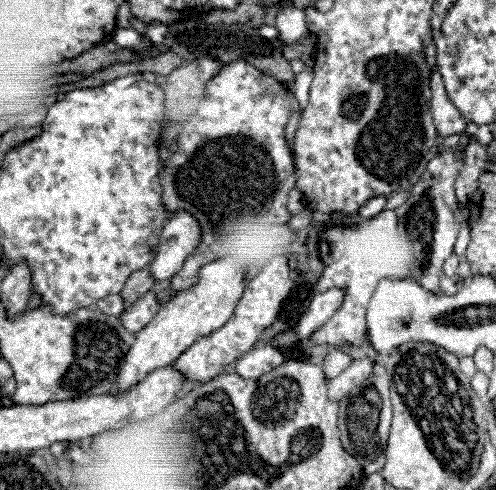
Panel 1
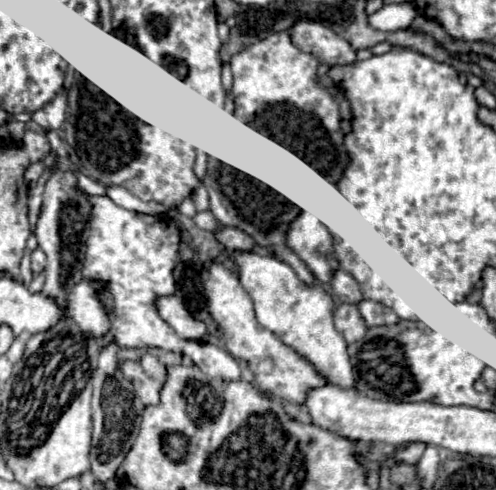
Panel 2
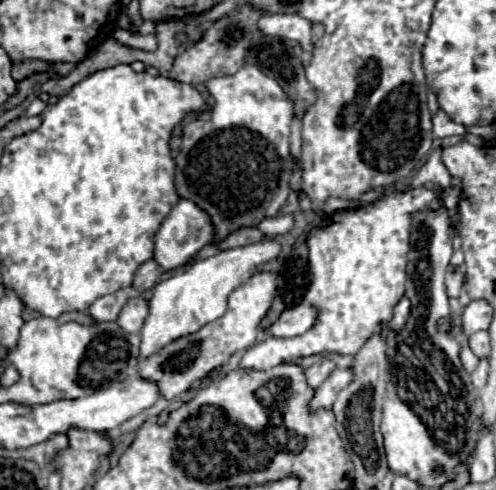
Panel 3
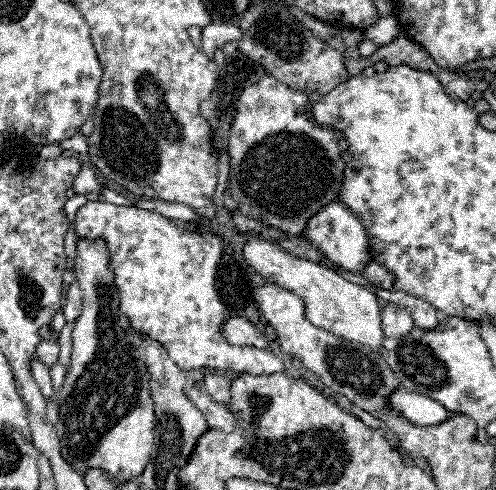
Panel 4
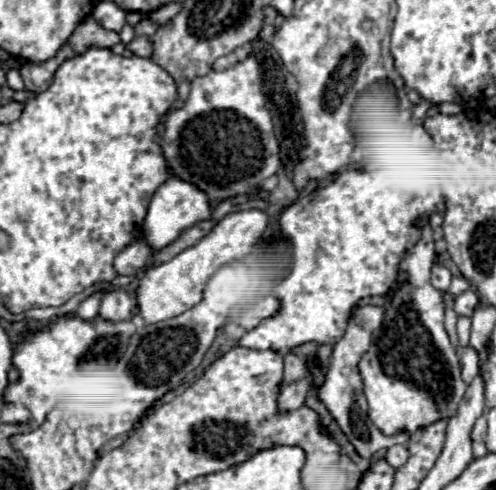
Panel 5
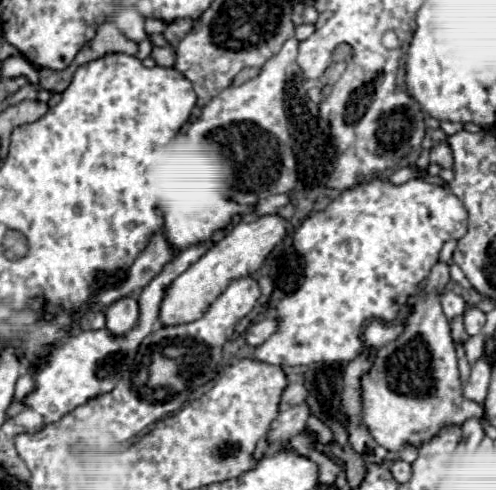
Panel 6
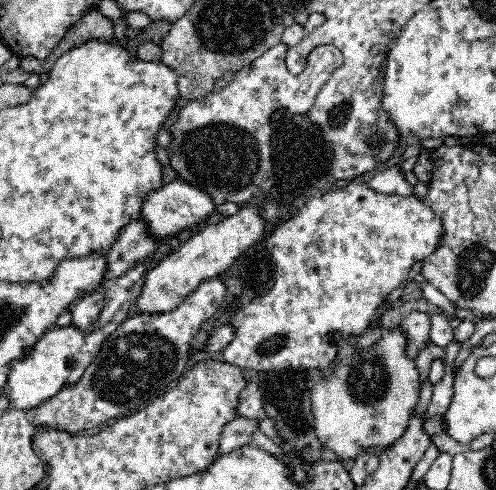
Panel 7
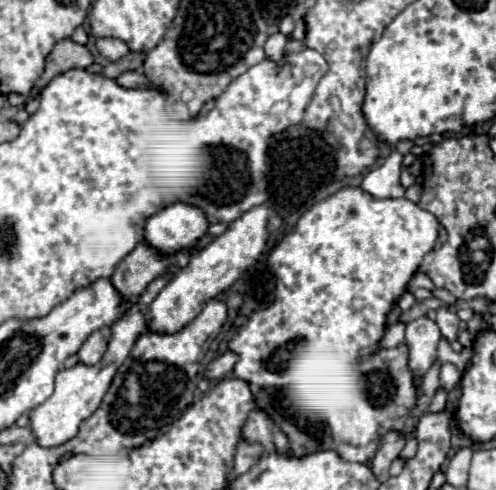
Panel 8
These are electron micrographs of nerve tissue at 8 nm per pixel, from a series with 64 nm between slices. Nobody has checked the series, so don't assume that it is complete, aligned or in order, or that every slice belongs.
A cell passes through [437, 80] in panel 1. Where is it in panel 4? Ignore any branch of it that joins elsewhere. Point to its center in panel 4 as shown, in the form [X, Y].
[78, 144]

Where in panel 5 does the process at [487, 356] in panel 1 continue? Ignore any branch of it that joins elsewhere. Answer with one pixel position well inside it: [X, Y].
[466, 304]

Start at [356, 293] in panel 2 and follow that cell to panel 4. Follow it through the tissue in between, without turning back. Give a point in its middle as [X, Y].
[376, 275]

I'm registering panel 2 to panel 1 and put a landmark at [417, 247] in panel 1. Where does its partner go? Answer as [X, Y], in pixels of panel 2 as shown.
[74, 238]

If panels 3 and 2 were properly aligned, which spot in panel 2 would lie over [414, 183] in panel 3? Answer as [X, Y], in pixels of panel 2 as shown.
[80, 175]

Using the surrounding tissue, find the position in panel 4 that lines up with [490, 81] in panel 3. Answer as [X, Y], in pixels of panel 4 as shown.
[28, 98]

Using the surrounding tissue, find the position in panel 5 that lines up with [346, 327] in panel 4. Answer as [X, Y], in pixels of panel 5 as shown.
[170, 310]

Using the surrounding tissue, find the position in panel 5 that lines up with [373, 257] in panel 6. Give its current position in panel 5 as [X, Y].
[359, 238]

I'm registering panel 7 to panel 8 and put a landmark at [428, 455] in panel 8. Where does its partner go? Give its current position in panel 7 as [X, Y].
[407, 454]

